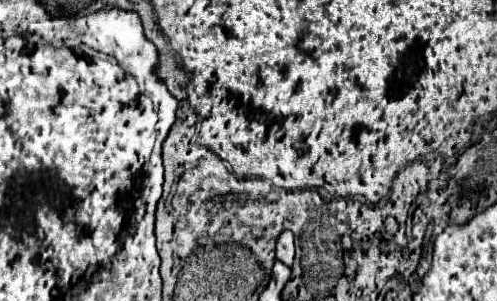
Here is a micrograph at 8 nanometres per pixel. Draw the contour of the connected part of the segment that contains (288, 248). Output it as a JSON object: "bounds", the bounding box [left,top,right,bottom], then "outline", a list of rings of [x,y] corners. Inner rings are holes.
{"bounds":[276,230,294,268],"outline":[[[290,230],[282,232],[282,236],[278,238],[276,258],[282,260],[282,264],[286,264],[288,268],[292,266],[292,262],[294,262],[294,234]]]}

